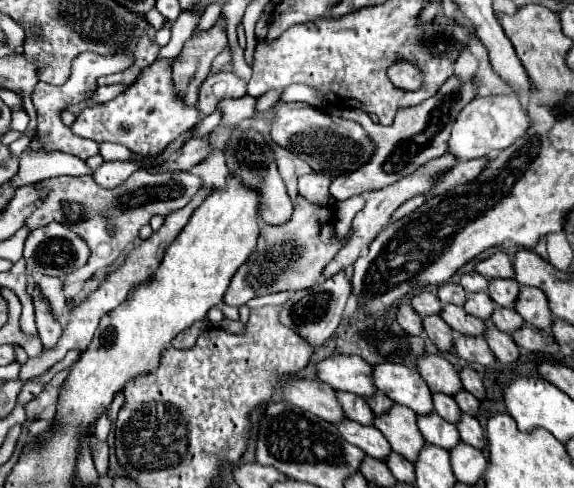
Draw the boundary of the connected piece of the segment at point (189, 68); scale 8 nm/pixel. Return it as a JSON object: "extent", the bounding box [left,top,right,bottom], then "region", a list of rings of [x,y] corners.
{"extent":[172,18,228,106],"region":[[[224,18],[214,28],[202,34],[194,34],[182,48],[178,62],[172,68],[172,80],[176,94],[188,106],[198,102],[198,86],[210,74],[210,64],[218,52],[228,44],[226,32],[222,30]]]}

